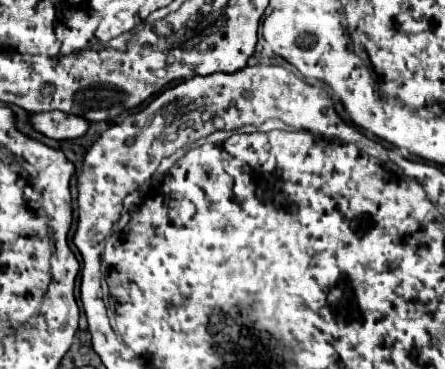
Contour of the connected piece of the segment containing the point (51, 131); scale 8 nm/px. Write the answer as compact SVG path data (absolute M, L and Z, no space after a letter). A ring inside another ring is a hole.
M61 111L31 115L33 127L51 139L77 139L87 133L89 123L79 115L67 115Z

